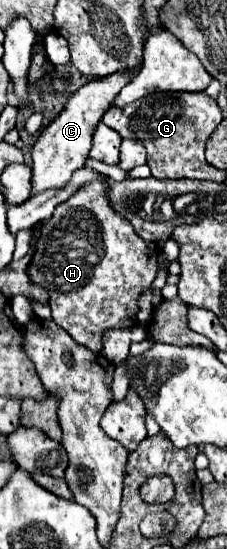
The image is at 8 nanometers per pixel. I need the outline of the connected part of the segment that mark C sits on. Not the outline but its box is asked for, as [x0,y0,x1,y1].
[32,65,142,195]

